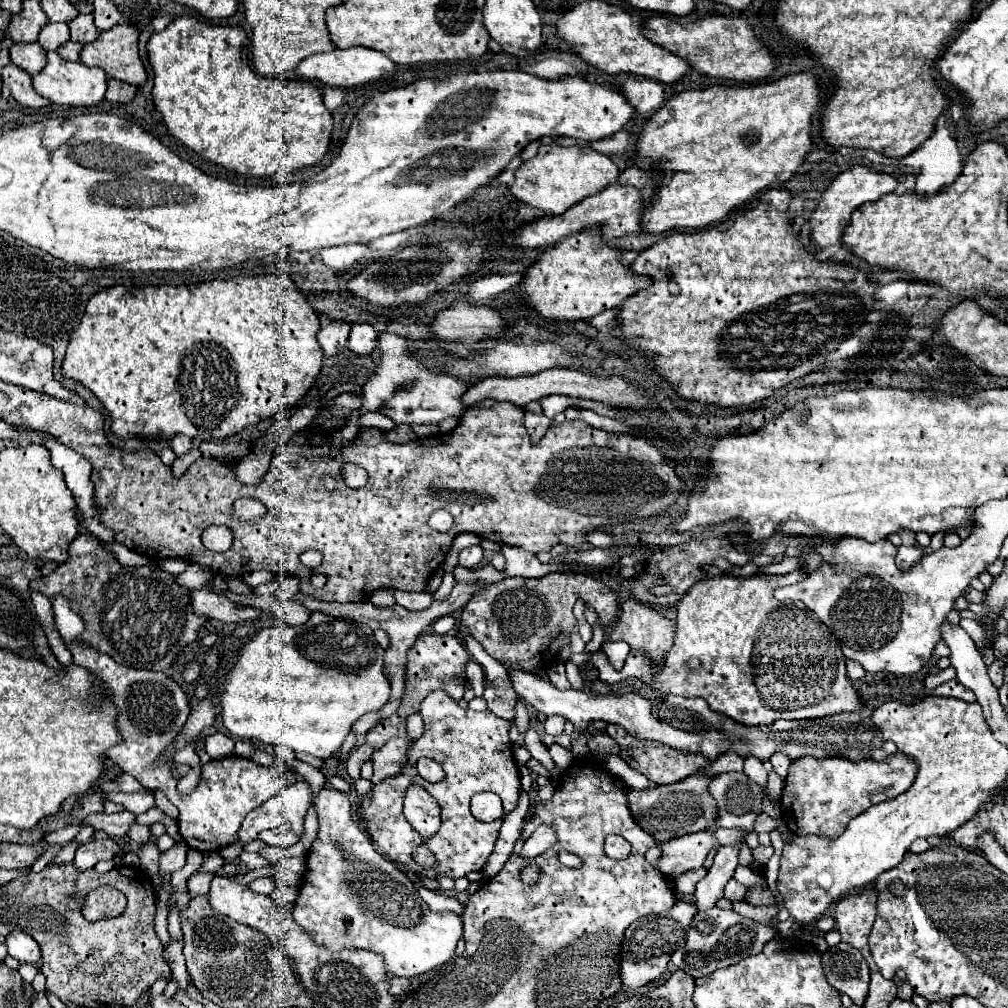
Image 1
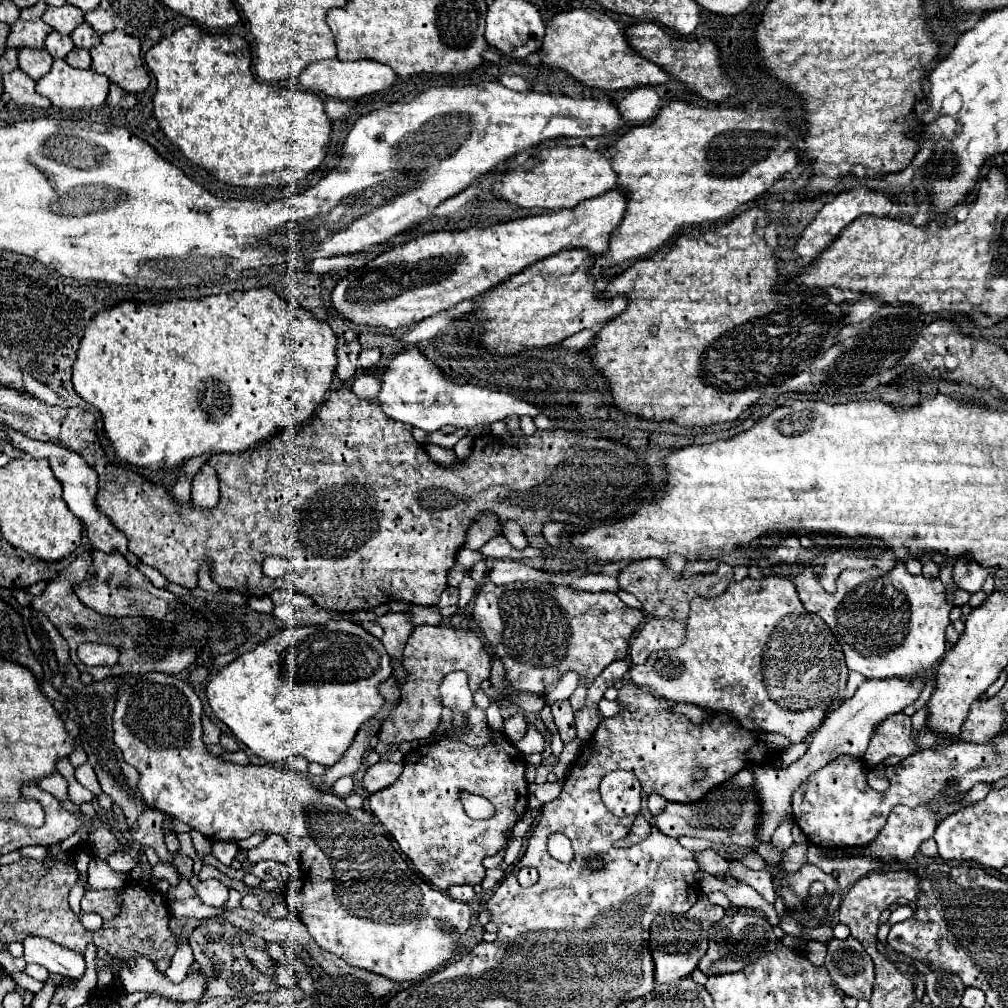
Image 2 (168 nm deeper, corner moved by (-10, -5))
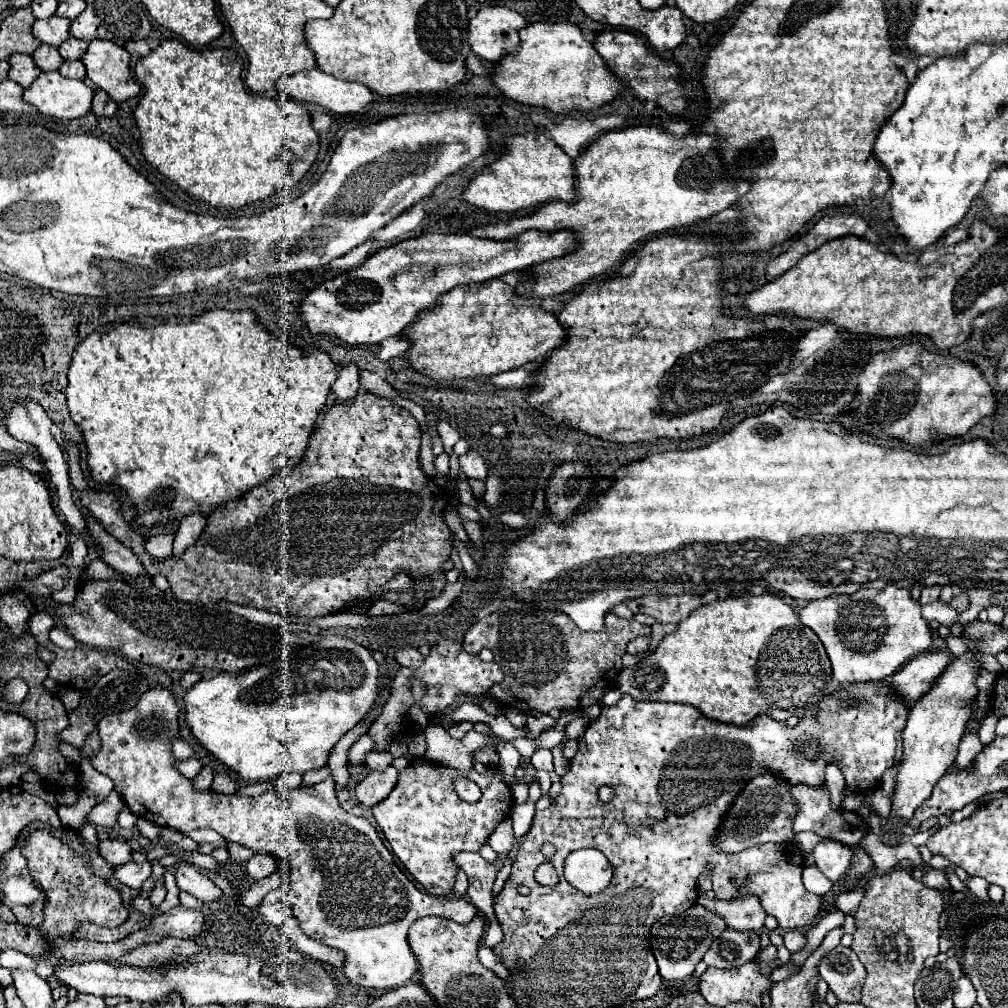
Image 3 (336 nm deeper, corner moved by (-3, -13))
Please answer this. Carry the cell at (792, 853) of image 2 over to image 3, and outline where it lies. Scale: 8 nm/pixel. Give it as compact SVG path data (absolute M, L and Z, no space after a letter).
M702 893L698 903L714 913L722 913L726 917L728 927L742 929L742 931L744 929L746 931L752 931L752 929L760 931L764 927L766 913L754 895L744 897L744 899L736 899L736 901L716 901L716 899L708 899Z

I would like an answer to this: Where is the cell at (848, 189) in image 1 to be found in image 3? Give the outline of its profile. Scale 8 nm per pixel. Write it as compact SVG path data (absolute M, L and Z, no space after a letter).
M826 215L804 237L798 237L790 245L788 251L784 251L776 259L772 259L766 267L766 275L774 279L782 273L786 273L788 269L792 269L804 255L812 253L820 245L824 245L832 239L840 239L844 235L862 237L866 233L866 229L868 229L868 223L858 215Z

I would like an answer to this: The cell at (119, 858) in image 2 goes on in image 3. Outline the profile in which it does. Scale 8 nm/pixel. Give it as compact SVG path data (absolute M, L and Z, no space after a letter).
M130 861L130 863L124 863L116 869L116 877L118 877L120 883L134 887L134 889L140 891L142 897L147 899L149 899L150 893L142 889L142 884L150 877L150 873L152 873L152 865L146 863L146 861L144 863Z

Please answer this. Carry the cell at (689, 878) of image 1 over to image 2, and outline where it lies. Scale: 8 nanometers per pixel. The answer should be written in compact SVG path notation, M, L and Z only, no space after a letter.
M732 861L730 872L733 877L754 888L767 902L774 905L776 893L769 870L753 871L739 861Z

